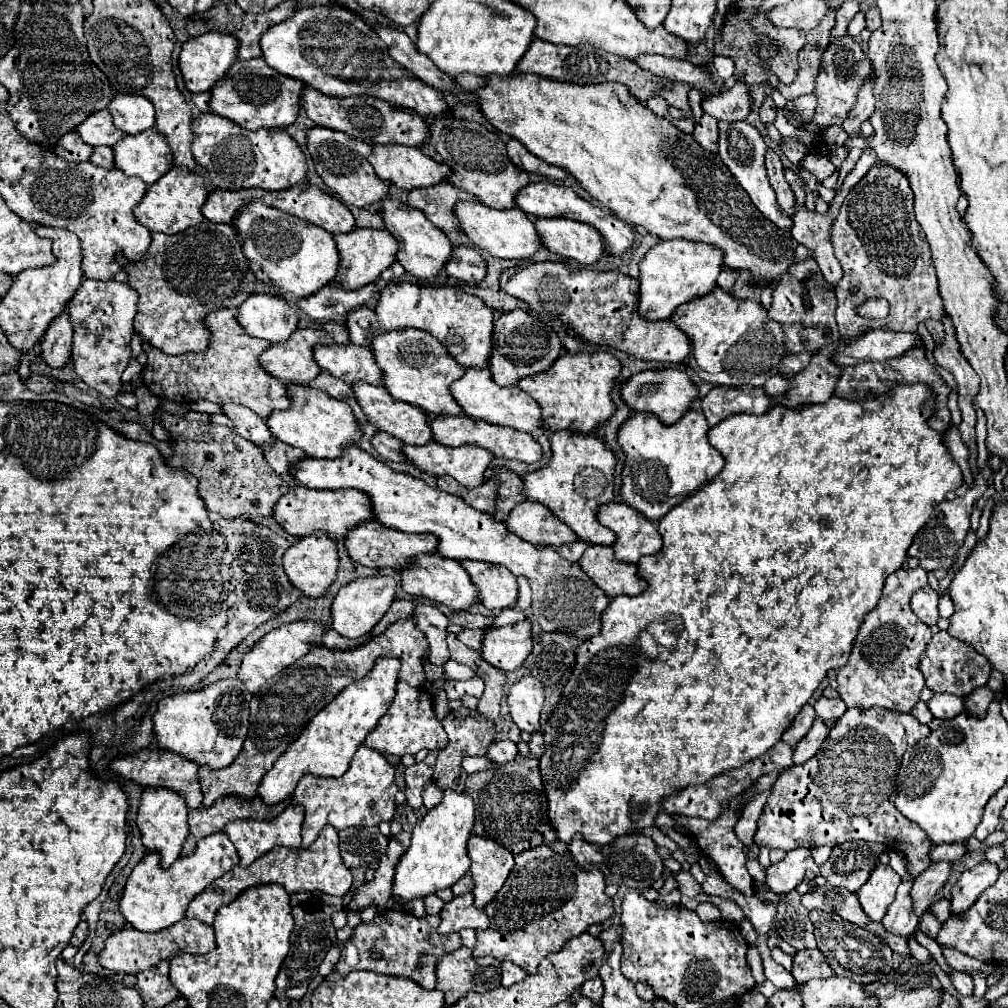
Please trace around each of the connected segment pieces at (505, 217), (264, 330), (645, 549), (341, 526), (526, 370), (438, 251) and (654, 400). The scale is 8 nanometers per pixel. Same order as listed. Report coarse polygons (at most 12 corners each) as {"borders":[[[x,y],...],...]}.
{"borders":[[[480,201],[454,211],[472,245],[526,259],[542,247],[534,221]],[[254,293],[238,307],[252,337],[282,343],[298,313],[282,297]],[[606,503],[598,521],[616,533],[616,559],[638,563],[662,549],[652,521],[626,503]],[[290,487],[274,519],[292,535],[342,537],[374,519],[358,489]],[[522,309],[494,323],[490,373],[498,385],[546,371],[558,333]],[[384,199],[398,263],[416,279],[436,279],[452,243],[422,211]],[[678,369],[642,371],[622,385],[634,411],[672,425],[698,387]]]}

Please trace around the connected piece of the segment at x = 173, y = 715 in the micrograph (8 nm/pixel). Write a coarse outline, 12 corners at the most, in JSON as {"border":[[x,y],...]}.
{"border":[[240,679],[164,697],[160,749],[220,769],[248,735]]}

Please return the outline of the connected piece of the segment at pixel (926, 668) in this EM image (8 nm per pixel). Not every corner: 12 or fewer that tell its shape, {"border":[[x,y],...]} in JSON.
{"border":[[940,631],[922,653],[926,687],[966,695],[992,665]]}

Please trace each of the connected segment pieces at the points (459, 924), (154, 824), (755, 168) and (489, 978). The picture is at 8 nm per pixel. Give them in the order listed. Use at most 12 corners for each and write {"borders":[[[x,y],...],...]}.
{"borders":[[[472,893],[454,897],[440,911],[438,931],[450,935],[466,927],[488,929],[484,909]],[[146,787],[136,823],[142,843],[170,867],[188,837],[180,793]],[[746,121],[718,123],[718,155],[778,229],[792,229],[768,183],[766,143]],[[460,947],[436,965],[436,989],[452,1005],[468,991],[488,991],[502,963]]]}

